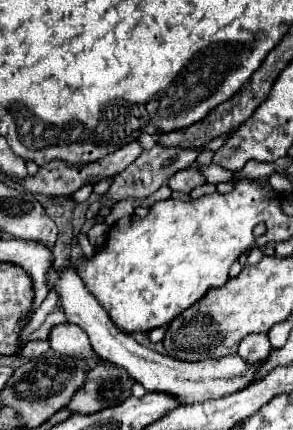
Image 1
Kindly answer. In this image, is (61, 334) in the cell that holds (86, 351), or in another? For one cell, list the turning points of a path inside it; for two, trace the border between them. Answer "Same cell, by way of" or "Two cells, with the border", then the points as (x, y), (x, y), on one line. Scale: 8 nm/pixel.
Same cell, by way of (73, 343)

